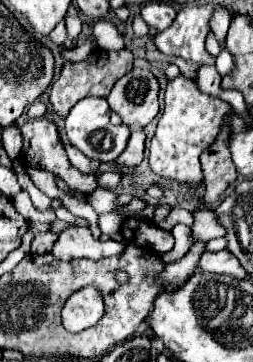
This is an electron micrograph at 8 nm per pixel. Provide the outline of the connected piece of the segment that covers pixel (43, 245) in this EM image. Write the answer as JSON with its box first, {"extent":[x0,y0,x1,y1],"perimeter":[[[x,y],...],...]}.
{"extent":[30,231,58,253],"perimeter":[[[52,231],[36,233],[34,239],[32,239],[30,251],[32,251],[32,253],[50,253],[50,251],[52,251],[52,245],[56,243],[56,239],[58,239],[58,235],[52,233]]]}

